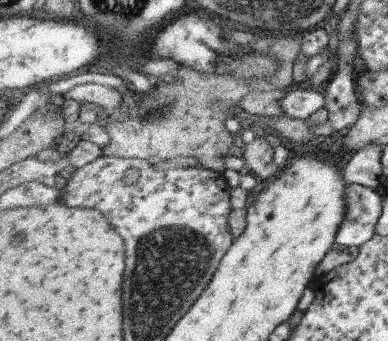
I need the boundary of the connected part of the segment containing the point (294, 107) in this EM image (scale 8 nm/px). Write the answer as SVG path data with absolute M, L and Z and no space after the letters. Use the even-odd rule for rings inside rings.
M293 86L282 101L280 109L284 117L292 116L294 119L305 120L327 107L326 96L322 89L312 89L308 86Z

